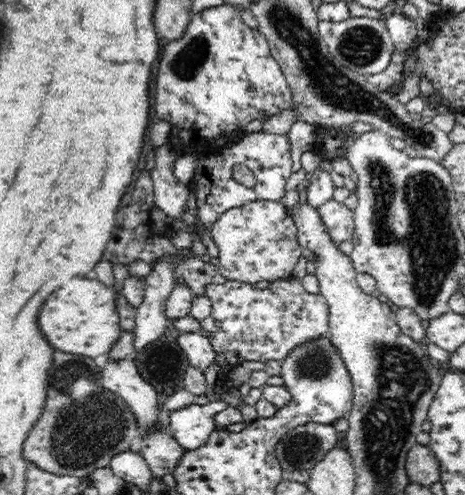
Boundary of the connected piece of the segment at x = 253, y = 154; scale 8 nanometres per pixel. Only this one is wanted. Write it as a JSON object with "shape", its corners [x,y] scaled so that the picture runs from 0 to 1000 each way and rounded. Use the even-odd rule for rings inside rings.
{"shape":[[[566,263],[529,271],[516,283],[475,297],[469,309],[424,311],[419,349],[409,368],[419,372],[422,380],[424,430],[419,436],[424,436],[424,444],[437,457],[447,459],[471,438],[473,430],[486,428],[490,422],[518,418],[540,406],[602,406],[617,390],[613,370],[630,349],[626,329],[622,275],[576,271]],[[514,331],[531,333],[544,347],[546,378],[529,378],[497,356],[501,337]]]}

